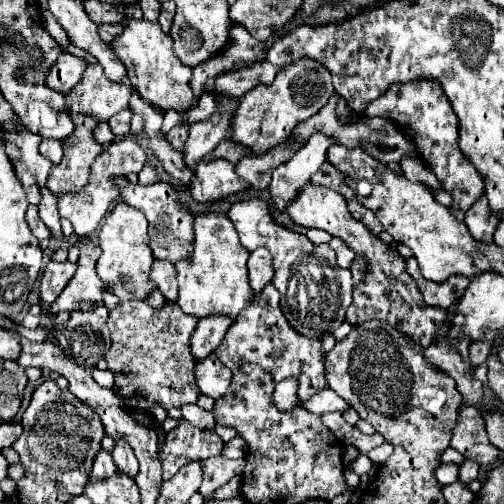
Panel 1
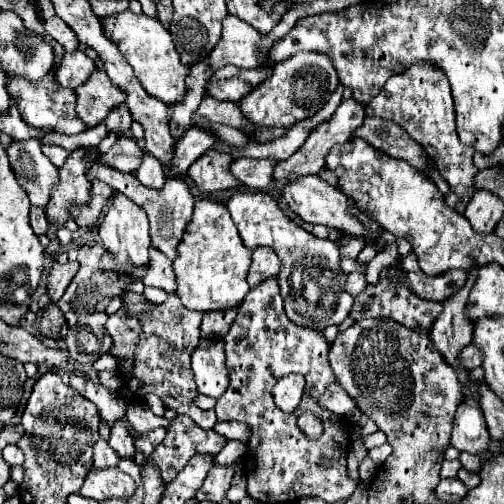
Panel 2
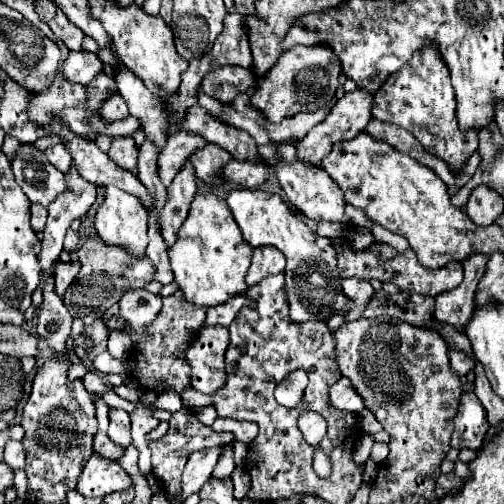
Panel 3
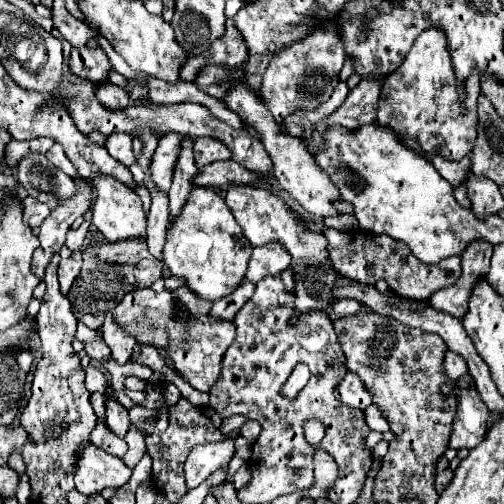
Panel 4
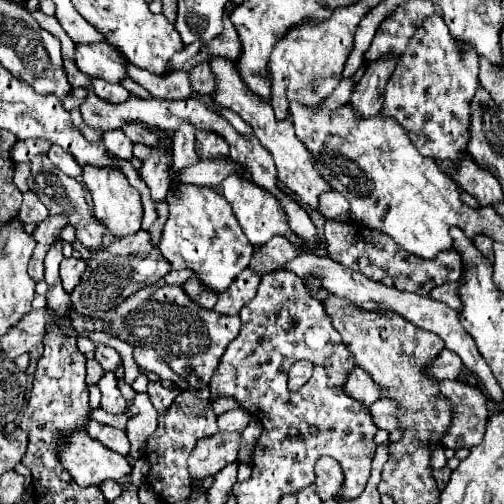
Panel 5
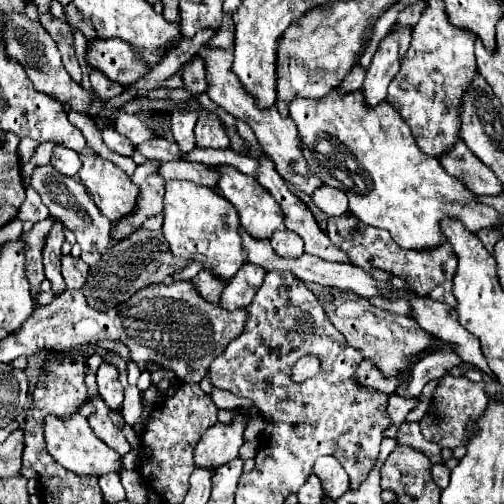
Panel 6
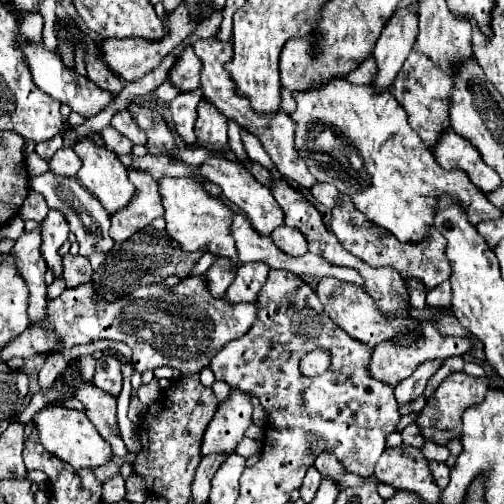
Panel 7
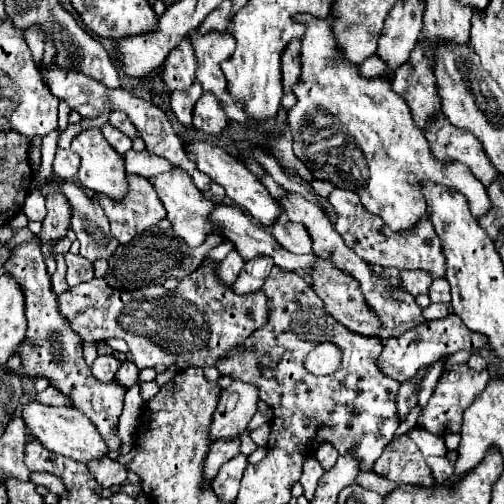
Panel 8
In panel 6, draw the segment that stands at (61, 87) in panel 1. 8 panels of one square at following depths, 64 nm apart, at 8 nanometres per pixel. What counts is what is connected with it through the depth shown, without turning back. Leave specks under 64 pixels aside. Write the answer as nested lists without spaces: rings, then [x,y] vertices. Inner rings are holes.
[[[116,38],[88,42],[86,60],[92,68],[102,70],[110,80],[116,80],[124,86],[140,80],[148,72],[148,66],[136,60],[136,52],[132,52],[132,46]]]

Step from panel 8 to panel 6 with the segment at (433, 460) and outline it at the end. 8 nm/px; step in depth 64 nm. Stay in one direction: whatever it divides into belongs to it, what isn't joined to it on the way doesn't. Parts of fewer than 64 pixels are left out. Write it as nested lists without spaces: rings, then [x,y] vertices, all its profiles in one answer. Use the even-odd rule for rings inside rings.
[[[434,464],[432,466],[432,478],[440,488],[446,488],[450,482],[450,470],[444,464]]]

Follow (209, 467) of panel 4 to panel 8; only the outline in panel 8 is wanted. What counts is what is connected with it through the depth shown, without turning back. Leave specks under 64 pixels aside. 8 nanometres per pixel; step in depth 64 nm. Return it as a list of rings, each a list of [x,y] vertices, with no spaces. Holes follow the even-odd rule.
[[[234,380],[228,388],[224,388],[212,420],[212,442],[218,438],[232,438],[236,434],[242,434],[256,414],[256,404],[256,386]]]

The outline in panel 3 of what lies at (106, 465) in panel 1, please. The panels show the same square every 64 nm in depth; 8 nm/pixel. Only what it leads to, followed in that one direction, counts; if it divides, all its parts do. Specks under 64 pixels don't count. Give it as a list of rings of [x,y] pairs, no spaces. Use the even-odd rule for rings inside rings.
[[[100,431],[93,438],[93,450],[104,458],[110,458],[110,460],[118,460],[124,454],[122,448],[116,448],[116,444],[110,440],[107,434]]]

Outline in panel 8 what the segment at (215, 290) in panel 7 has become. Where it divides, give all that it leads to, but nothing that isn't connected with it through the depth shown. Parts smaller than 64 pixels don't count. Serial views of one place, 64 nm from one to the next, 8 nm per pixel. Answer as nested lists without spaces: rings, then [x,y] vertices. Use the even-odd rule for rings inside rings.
[[[232,250],[220,264],[218,264],[218,276],[222,278],[224,284],[232,284],[238,276],[238,272],[242,270],[244,266],[244,260],[240,260],[240,254],[236,250]]]

